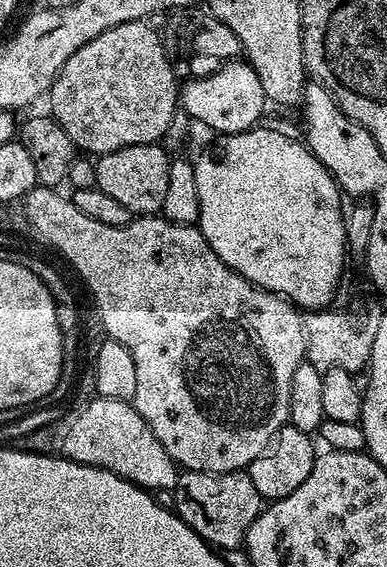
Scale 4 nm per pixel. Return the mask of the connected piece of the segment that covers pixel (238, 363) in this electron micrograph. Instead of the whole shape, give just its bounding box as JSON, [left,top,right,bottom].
[24,185,306,475]

